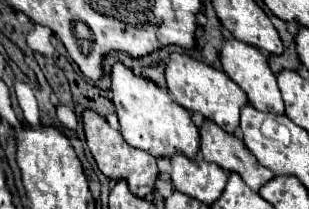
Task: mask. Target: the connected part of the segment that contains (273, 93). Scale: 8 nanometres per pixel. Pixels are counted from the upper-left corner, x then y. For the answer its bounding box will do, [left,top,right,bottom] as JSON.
[220,39,284,113]

